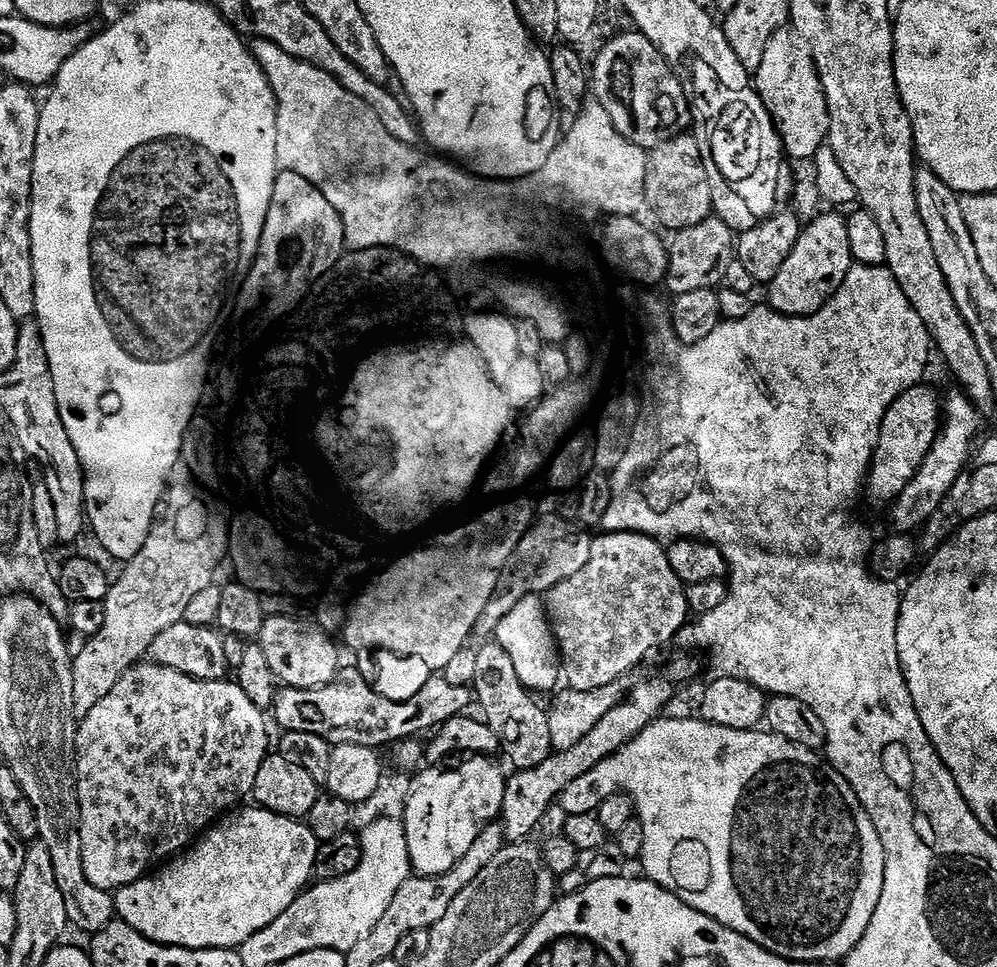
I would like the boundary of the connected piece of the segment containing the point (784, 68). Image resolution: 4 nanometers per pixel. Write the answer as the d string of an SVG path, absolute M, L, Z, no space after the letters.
M779 28L766 42L766 54L762 54L762 66L754 74L754 85L759 103L764 103L763 111L772 116L780 132L785 153L792 160L811 161L828 139L830 110L808 41L795 28Z

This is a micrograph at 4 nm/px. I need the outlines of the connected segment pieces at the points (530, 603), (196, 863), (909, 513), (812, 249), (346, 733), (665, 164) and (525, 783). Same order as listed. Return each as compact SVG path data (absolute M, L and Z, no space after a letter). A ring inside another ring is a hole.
M539 595L527 596L517 602L510 614L500 620L494 640L506 650L510 662L514 662L515 673L529 693L557 691L556 683L559 685L562 680L560 649L556 647L556 636L548 623L545 601Z
M251 807L246 809L240 817L232 814L221 819L215 826L209 827L195 841L194 846L189 847L183 855L179 858L169 859L163 867L156 870L161 870L161 872L153 871L151 874L143 876L141 880L135 880L132 884L127 884L126 887L119 889L114 896L115 915L134 930L138 930L138 934L142 934L146 939L153 940L155 944L169 944L171 948L230 948L236 950L246 942L246 938L258 934L258 930L266 930L266 926L270 926L270 922L274 922L274 918L278 918L278 914L285 912L296 901L297 896L309 887L310 880L307 880L304 875L307 872L309 875L310 872L310 848L308 852L310 833L303 823L297 822L293 817L275 816L273 812L265 808Z
M953 390L942 400L942 423L940 432L936 435L934 446L926 454L918 474L904 487L902 494L898 494L890 505L892 511L891 531L896 534L912 534L921 526L928 523L928 519L942 506L942 498L954 486L958 474L968 465L974 452L976 431L980 428L981 413L968 401L968 395L959 390ZM972 439L973 444L972 444ZM916 528L916 529L915 529Z
M820 216L803 225L794 250L782 262L782 270L767 285L767 303L784 316L812 316L831 300L842 286L853 266L850 238L846 238L847 219L841 216Z
M345 671L332 683L321 688L302 690L281 687L276 694L274 713L284 732L318 734L318 738L337 744L353 744L367 748L383 749L383 744L400 744L418 734L439 728L445 722L463 715L473 703L473 691L469 688L451 686L442 676L431 678L407 704L395 704L383 700L366 683L359 671Z
M692 134L671 136L668 140L659 141L656 149L648 152L646 166L646 190L644 198L647 207L665 224L678 233L684 228L698 226L698 222L707 220L713 215L710 196L710 179L704 165L705 149L700 149L698 141Z
M688 660L674 661L668 668L668 676L656 676L653 680L638 685L629 696L627 693L623 703L610 714L606 714L606 718L602 718L602 722L598 722L598 726L590 730L590 734L586 734L586 738L582 738L578 746L572 746L565 752L552 754L548 760L543 761L534 769L517 771L507 777L499 819L502 821L504 835L509 841L527 841L531 837L528 835L539 826L540 819L547 814L548 807L551 804L553 807L559 801L566 786L570 786L574 778L582 778L582 774L594 770L594 766L598 766L616 752L622 751L642 730L646 730L648 724L661 719L663 712L660 711L671 702L672 695L676 692L672 680L690 679L692 676L691 662Z

